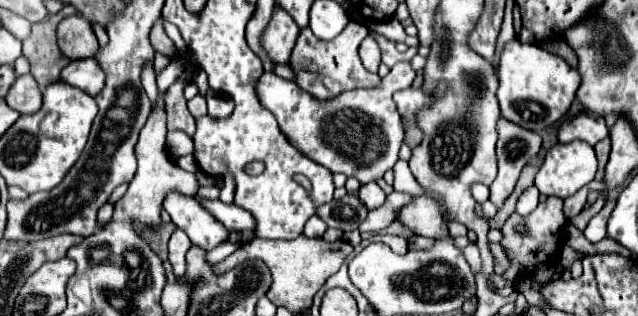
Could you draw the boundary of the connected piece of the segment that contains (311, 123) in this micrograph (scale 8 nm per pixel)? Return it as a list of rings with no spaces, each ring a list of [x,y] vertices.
[[[405,60],[395,64],[391,72],[381,78],[379,86],[349,90],[321,102],[301,90],[295,82],[265,72],[259,78],[257,94],[263,106],[275,114],[279,130],[303,156],[325,166],[333,174],[341,172],[347,178],[353,176],[361,184],[367,184],[383,178],[385,170],[391,170],[399,158],[397,154],[403,142],[403,126],[391,96],[395,90],[411,86],[413,80],[415,70],[411,68],[411,62]]]

